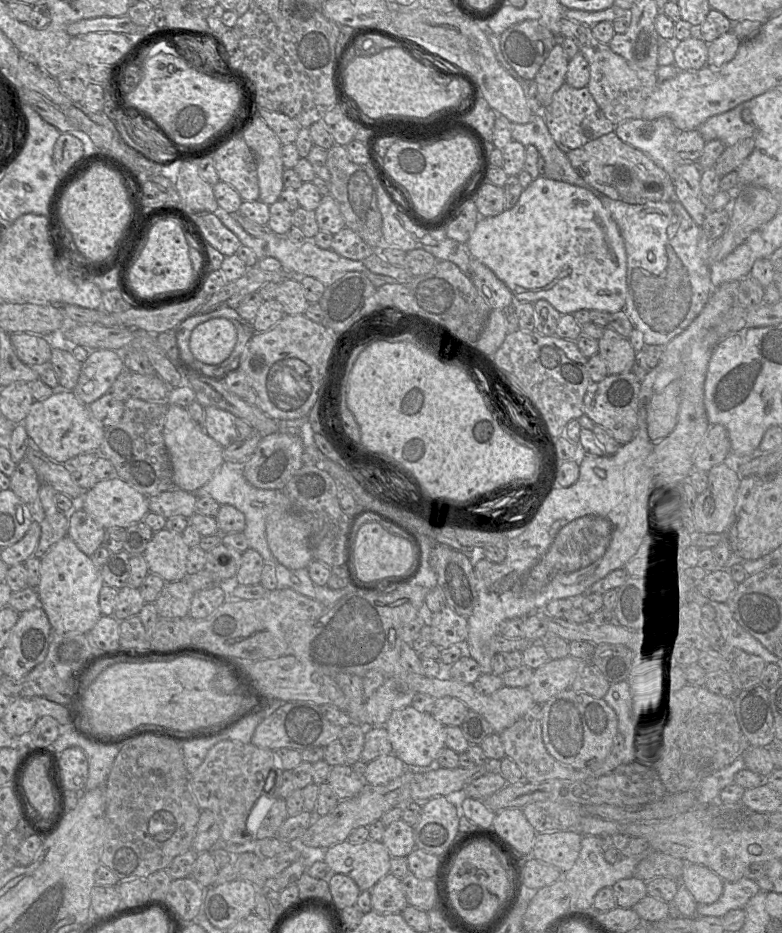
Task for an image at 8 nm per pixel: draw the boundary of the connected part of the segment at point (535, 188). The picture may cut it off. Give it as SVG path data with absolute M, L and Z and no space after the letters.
M539 176L528 187L524 188L514 207L504 210L497 216L481 217L466 244L472 257L491 269L505 283L512 292L515 302L545 300L561 314L572 314L582 309L614 313L623 310L625 307L627 294L627 254L624 239L616 222L600 201L599 196L591 189Z

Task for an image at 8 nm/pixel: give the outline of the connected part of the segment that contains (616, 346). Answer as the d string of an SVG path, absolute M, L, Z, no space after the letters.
M604 327L602 337L598 340L598 355L604 360L608 375L631 372L636 351L628 338Z

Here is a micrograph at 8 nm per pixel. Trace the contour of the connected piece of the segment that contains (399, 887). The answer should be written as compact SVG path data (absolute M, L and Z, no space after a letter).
M389 873L371 890L372 909L381 914L401 913L408 906L401 879Z

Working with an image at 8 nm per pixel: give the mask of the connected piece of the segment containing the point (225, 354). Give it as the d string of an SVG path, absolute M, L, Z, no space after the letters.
M211 318L193 329L189 347L195 360L217 365L229 358L236 342L237 329L231 320Z

